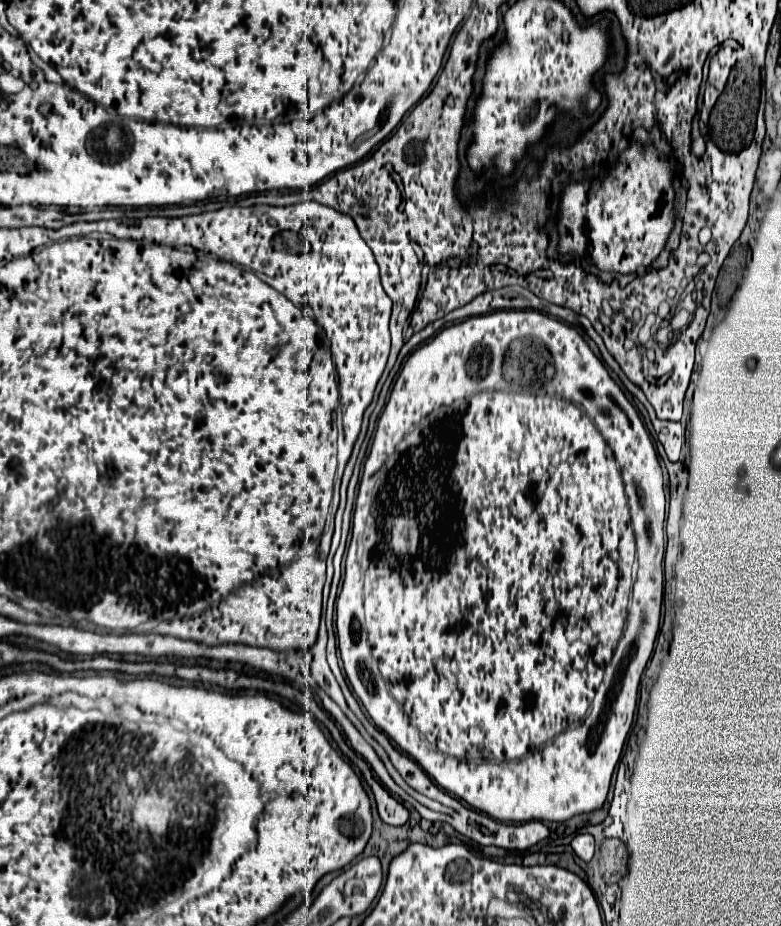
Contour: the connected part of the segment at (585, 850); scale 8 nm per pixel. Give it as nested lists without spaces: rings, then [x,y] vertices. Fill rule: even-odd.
[[[580,833],[572,839],[572,849],[574,853],[582,859],[582,861],[590,861],[592,855],[594,855],[594,837],[588,835],[588,833]]]

